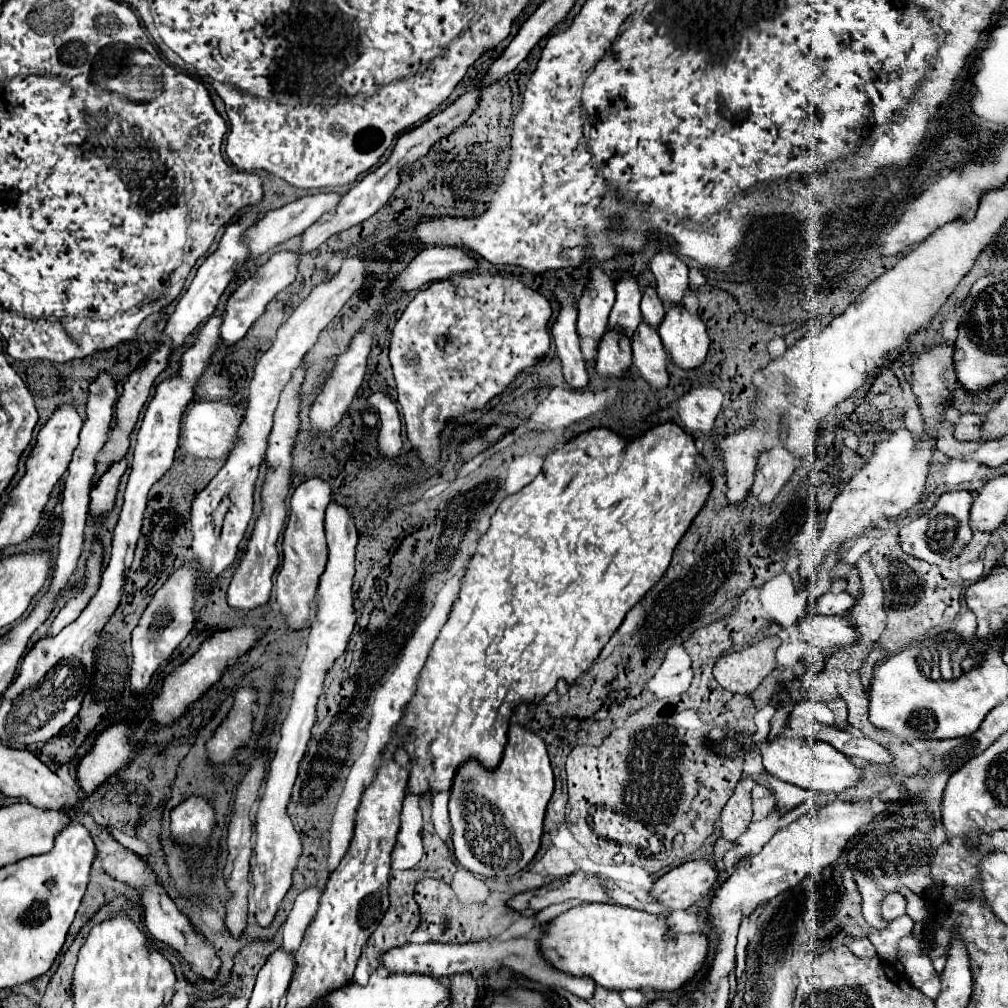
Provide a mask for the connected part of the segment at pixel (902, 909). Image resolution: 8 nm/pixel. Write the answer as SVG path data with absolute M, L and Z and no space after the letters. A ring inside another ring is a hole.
M898 892L888 894L884 898L884 902L882 902L882 916L886 920L894 920L894 918L898 918L902 914L906 914L906 898L902 894L898 894Z

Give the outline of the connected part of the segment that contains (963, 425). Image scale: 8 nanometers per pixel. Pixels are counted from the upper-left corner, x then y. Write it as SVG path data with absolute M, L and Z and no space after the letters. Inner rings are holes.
M962 414L956 422L956 430L954 436L960 442L970 442L970 440L980 440L980 426L982 426L982 418L976 414Z

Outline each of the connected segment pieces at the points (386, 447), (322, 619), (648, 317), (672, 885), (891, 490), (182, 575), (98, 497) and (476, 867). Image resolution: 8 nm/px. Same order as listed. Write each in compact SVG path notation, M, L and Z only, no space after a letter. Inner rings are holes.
M372 394L368 398L368 404L378 412L380 416L380 434L378 434L378 444L380 444L380 454L382 456L398 456L402 448L402 438L400 438L400 416L394 406L394 402L386 394Z
M330 502L326 510L326 538L328 538L328 564L324 574L320 576L318 586L318 610L310 620L308 638L306 638L306 654L300 664L300 674L292 694L292 706L288 716L282 722L280 742L276 746L274 758L270 762L270 772L266 778L264 796L260 800L256 812L256 840L254 840L254 866L252 866L252 900L254 900L254 916L262 928L268 928L278 912L278 906L292 884L292 870L302 852L300 836L292 826L292 820L286 812L290 802L292 786L298 774L298 764L306 754L308 740L312 736L312 726L316 722L316 704L322 696L324 678L330 672L332 664L344 654L348 638L356 626L356 612L352 604L352 578L354 578L354 550L358 544L358 532L354 528L354 520L350 512Z
M646 288L644 296L642 296L642 316L644 316L644 322L650 324L650 328L658 330L658 324L662 324L664 314L666 314L666 310L664 310L664 304L660 302L656 290L654 288Z
M706 860L686 862L658 878L650 890L654 900L666 908L666 914L678 908L690 908L708 894L718 872Z
M898 428L890 432L890 436L884 442L878 442L874 446L872 456L866 458L866 464L862 466L862 470L836 496L828 512L826 526L822 530L822 538L818 540L816 556L806 558L806 562L800 562L800 584L804 584L806 588L812 588L816 584L818 574L836 544L846 544L852 538L860 538L868 530L872 530L878 520L896 518L904 510L910 510L916 506L916 496L924 496L924 480L934 452L932 446L934 446L932 438L918 442L908 432L908 428ZM896 470L900 470L902 474L896 474Z
M182 566L176 570L168 582L154 594L152 602L144 610L138 626L132 632L132 670L130 670L130 690L136 696L142 696L162 662L166 662L178 644L194 628L194 596L196 596L196 568Z
M120 460L118 464L112 464L110 470L92 488L92 492L90 492L90 514L94 518L102 520L108 514L108 510L112 510L114 498L116 498L116 488L118 488L118 482L120 482L124 472L126 472L126 460Z
M512 726L496 770L484 770L472 760L456 772L448 808L458 864L488 878L508 878L522 872L540 848L546 804L552 790L554 776L544 742L522 726Z

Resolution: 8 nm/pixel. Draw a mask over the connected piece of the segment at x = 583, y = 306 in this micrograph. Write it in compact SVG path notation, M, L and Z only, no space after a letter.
M602 268L590 270L590 282L578 304L578 336L600 340L606 332L608 314L614 306L614 284Z

